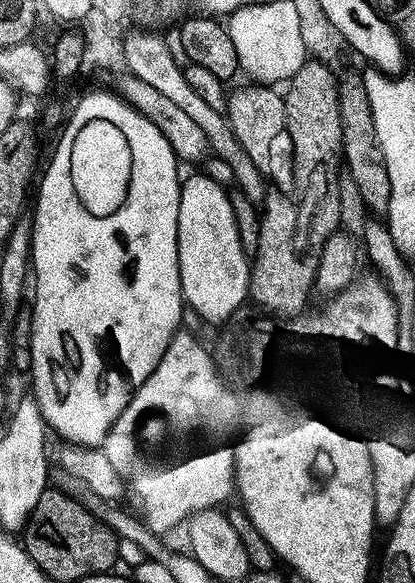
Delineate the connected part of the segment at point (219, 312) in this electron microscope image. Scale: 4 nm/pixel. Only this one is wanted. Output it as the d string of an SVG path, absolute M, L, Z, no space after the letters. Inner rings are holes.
M206 173L200 175L191 175L182 180L179 188L179 216L177 217L177 241L179 242L179 280L181 281L181 289L183 290L183 297L188 308L191 307L203 319L208 319L211 323L222 325L244 306L244 301L248 298L248 287L250 285L250 271L251 263L249 257L241 249L241 237L237 233L237 221L233 217L233 205L231 204L231 197L226 186L219 184L217 181L211 179Z

